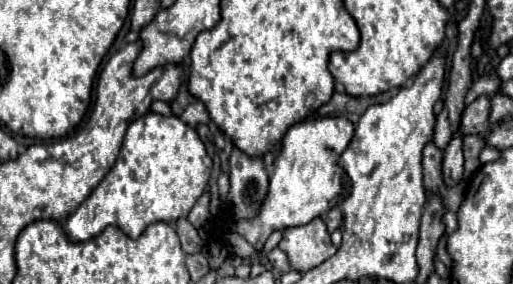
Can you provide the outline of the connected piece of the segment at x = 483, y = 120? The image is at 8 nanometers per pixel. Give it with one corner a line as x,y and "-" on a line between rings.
481,95
461,115
461,135
485,135
489,131
489,97

